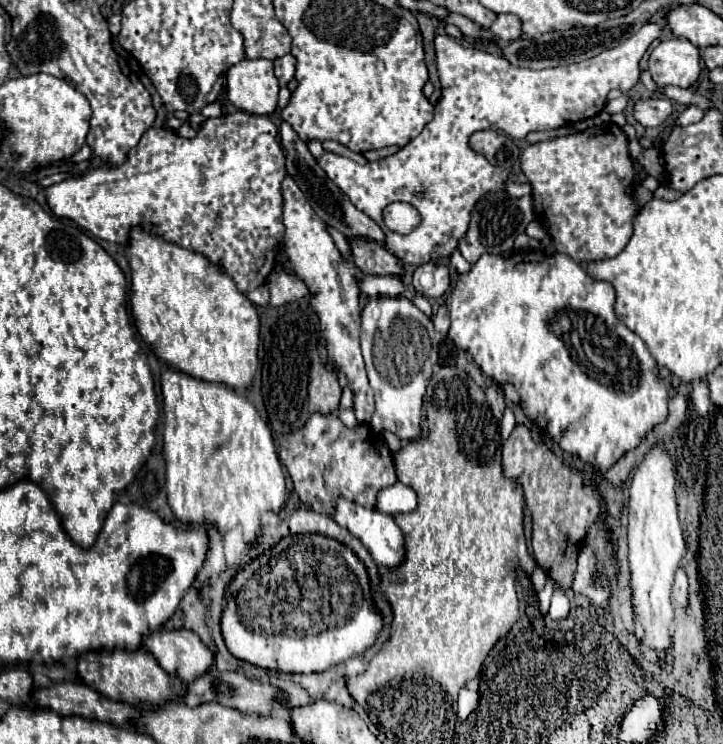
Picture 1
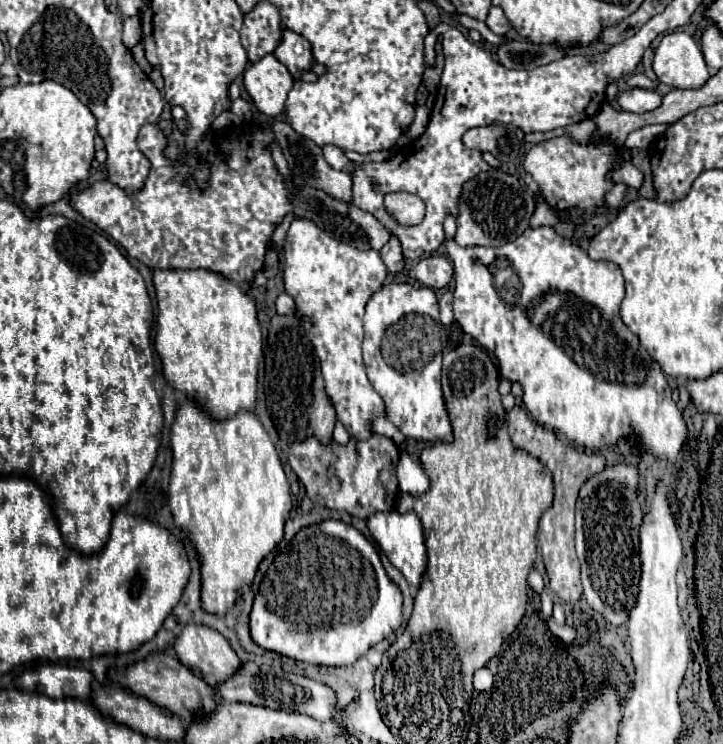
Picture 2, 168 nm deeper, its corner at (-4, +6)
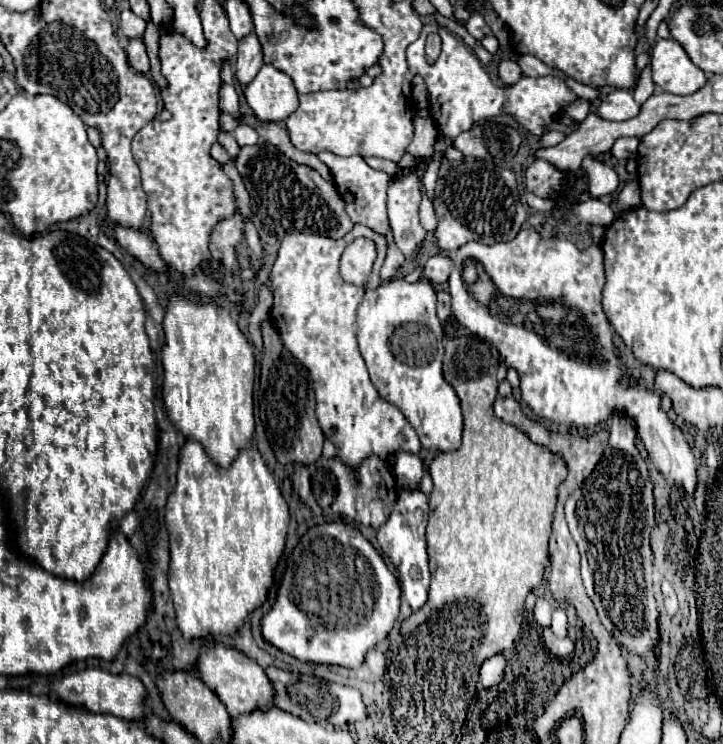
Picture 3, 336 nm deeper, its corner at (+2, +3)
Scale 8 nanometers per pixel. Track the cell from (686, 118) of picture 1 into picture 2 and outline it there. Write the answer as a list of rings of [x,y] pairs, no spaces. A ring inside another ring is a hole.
[[[647,125],[647,127],[641,127],[641,129],[633,131],[627,137],[625,147],[627,149],[647,149],[653,143],[653,137],[665,133],[667,129],[669,129],[669,125]]]

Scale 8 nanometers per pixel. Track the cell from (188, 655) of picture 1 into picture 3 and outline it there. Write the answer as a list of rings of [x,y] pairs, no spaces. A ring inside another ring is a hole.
[[[223,644],[201,648],[197,672],[201,674],[201,680],[221,698],[231,716],[249,714],[253,710],[267,712],[273,706],[273,682],[265,676],[265,670],[255,660],[235,648],[227,648]]]

